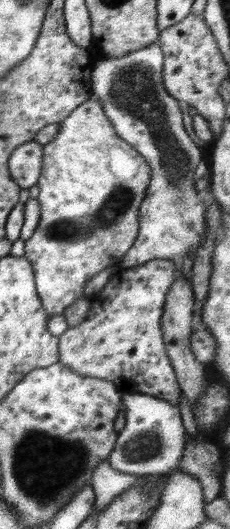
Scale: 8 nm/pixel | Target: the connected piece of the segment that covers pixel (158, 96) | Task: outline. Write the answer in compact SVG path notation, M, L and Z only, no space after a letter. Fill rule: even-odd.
M156 43L148 45L147 47L141 48L140 50L133 51L128 53L127 55L122 55L121 57L109 57L103 59L95 59L93 68L92 68L92 99L100 101L103 104L105 113L107 114L107 119L112 123L112 126L115 128L117 135L124 139L133 149L136 149L144 158L145 161L149 164L150 167L150 184L146 189L145 197L141 202L139 208L139 233L138 237L135 239L135 243L133 243L133 247L127 251L127 254L123 256L120 261L121 269L129 269L133 267L137 267L151 261L152 259L169 259L174 262L178 260L181 262L185 257L189 254L193 254L194 258L197 254L197 250L201 248L201 242L203 242L203 238L205 238L205 222L207 222L207 215L205 215L206 205L202 200L201 193L198 193L196 187L194 186L194 173L198 163L201 161L201 150L195 145L195 142L191 140L189 134L183 127L183 120L181 117L181 113L183 111L182 103L171 97L166 91L165 86L162 80L162 69L163 69L163 60L164 53L162 52L161 46L158 46Z

